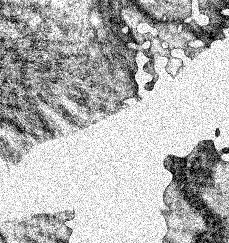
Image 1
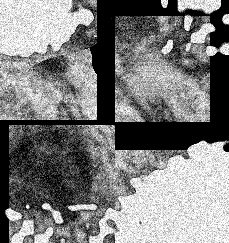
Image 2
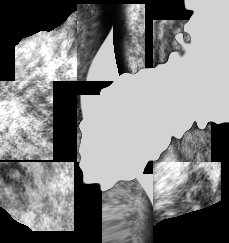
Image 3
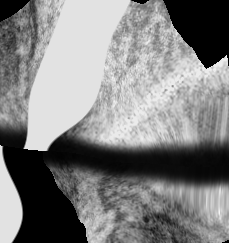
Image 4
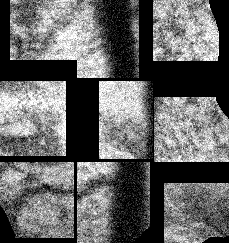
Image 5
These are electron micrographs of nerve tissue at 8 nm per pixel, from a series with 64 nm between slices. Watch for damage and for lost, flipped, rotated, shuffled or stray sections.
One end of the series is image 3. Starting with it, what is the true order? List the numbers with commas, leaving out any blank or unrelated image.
3, 2, 5, 1, 4

